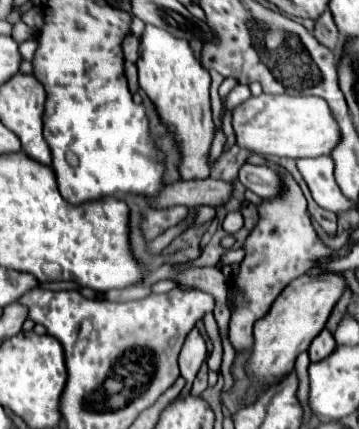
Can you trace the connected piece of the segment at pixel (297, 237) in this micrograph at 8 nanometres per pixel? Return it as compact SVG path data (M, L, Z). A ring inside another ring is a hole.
M253 154L249 158L249 162L251 164L269 164L275 170L279 170L283 174L285 192L283 192L281 198L265 200L259 206L261 220L253 228L253 232L249 234L249 238L243 246L247 254L245 254L245 260L241 262L239 276L233 282L243 292L239 296L235 296L235 306L237 308L233 310L231 324L229 324L229 340L231 340L235 350L249 350L249 346L253 344L253 324L255 324L255 320L263 318L269 312L275 298L281 294L281 290L291 280L303 276L311 266L315 266L317 258L333 254L329 248L325 248L321 244L321 240L317 238L317 234L311 226L311 220L309 220L309 214L307 214L307 200L305 200L299 184L283 168L267 162L259 154Z

